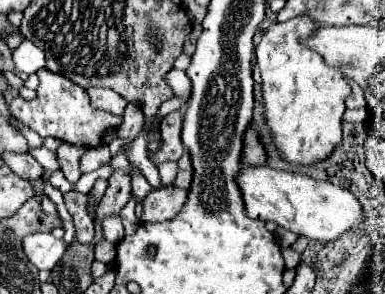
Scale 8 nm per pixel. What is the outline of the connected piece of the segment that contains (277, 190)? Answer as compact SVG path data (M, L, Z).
M243 166L235 180L241 190L245 212L249 218L263 222L271 220L277 226L291 230L299 236L329 242L339 238L347 228L363 226L359 200L349 190L331 182L313 180L303 174L283 172L269 166Z

